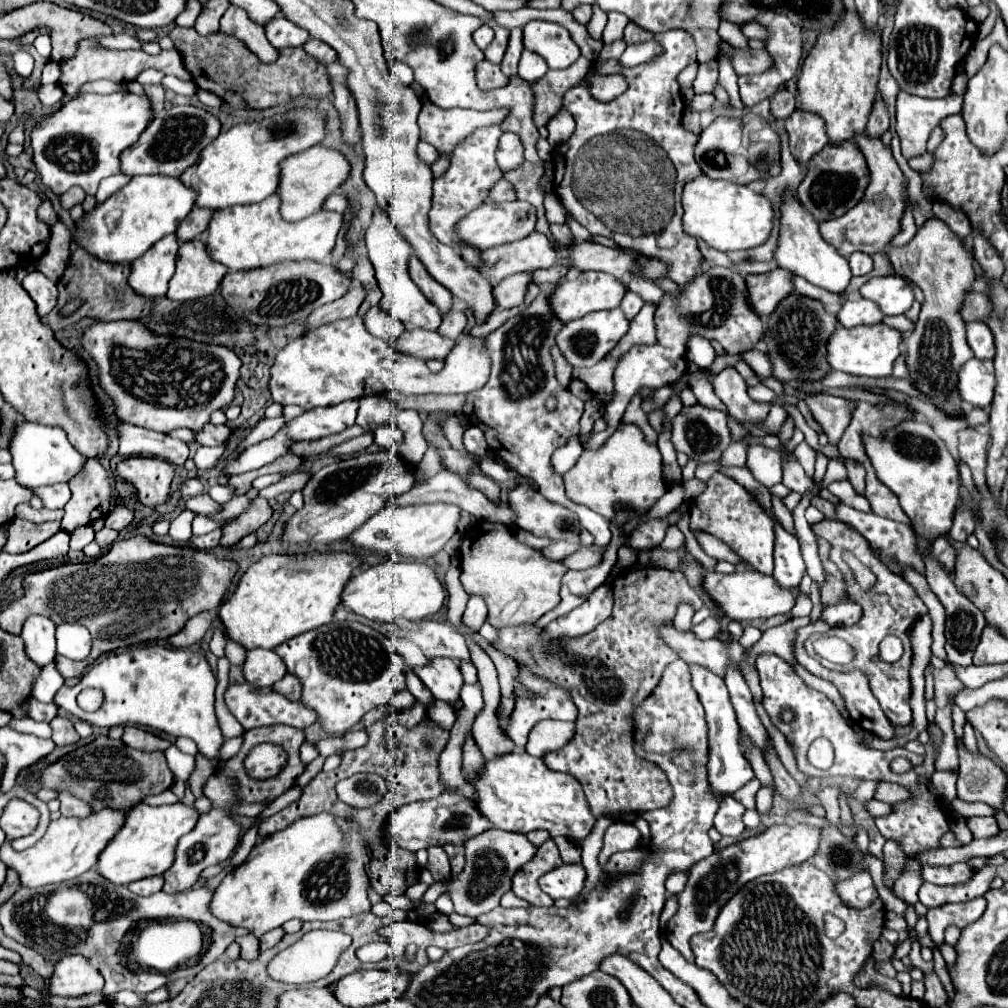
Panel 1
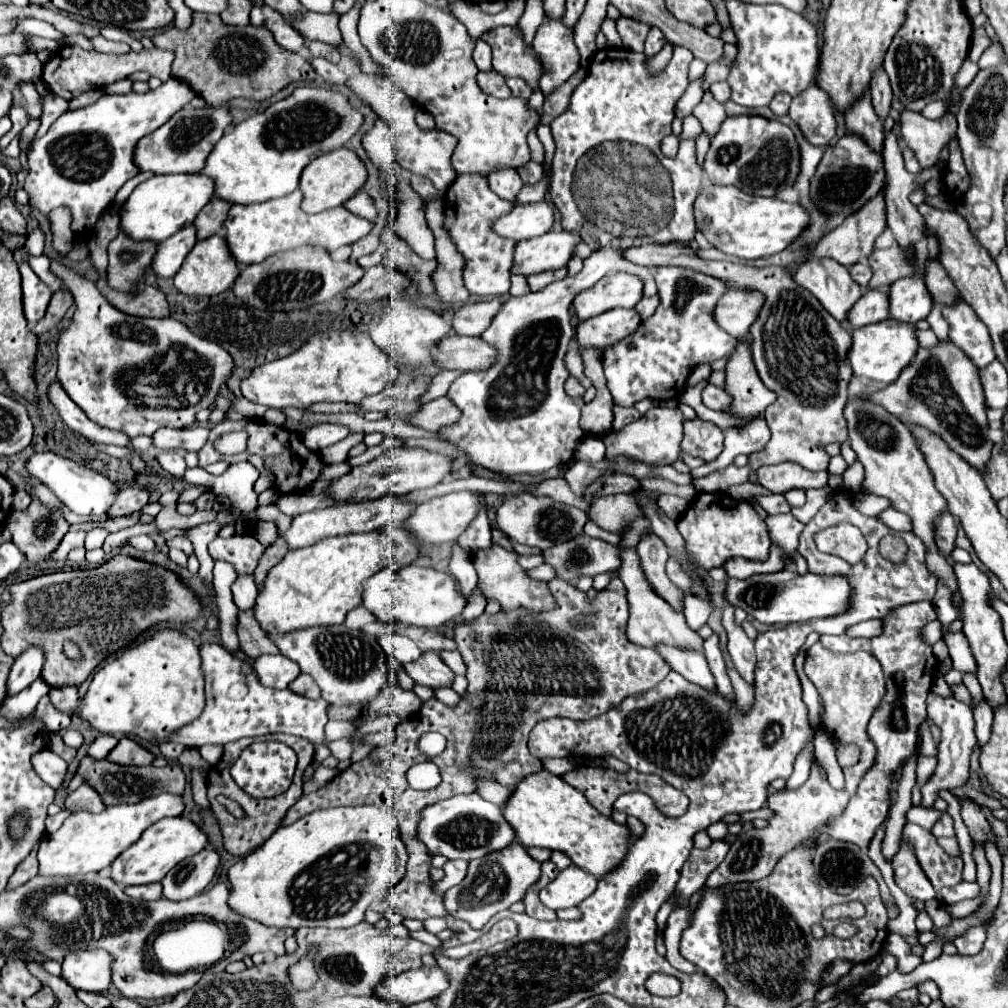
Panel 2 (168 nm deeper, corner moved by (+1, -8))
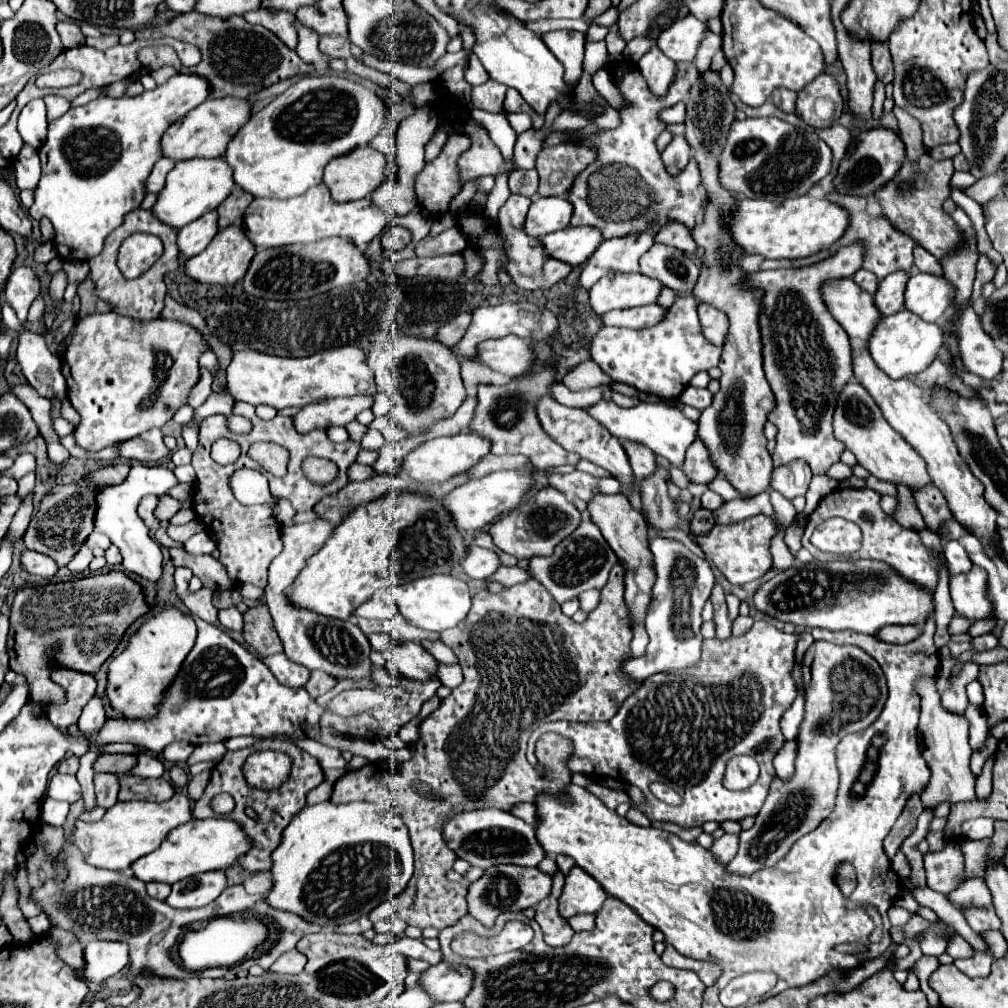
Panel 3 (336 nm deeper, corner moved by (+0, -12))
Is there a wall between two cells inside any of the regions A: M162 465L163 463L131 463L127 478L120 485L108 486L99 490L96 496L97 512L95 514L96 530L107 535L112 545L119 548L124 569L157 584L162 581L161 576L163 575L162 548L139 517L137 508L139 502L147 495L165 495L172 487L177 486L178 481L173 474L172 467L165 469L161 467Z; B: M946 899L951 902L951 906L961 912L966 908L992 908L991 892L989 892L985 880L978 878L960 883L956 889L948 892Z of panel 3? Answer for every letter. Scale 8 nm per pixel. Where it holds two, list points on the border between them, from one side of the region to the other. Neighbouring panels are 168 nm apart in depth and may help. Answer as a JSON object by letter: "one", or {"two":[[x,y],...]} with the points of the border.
{"A":"one","B":"one"}

